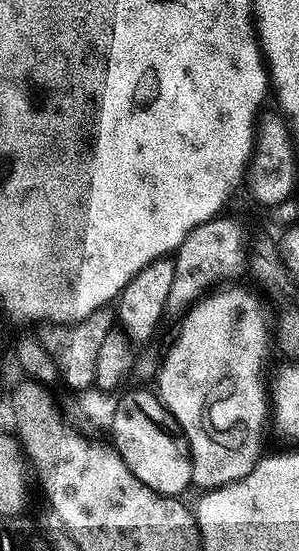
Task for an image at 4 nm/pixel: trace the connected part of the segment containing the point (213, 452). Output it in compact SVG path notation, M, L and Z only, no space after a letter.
M238 285L209 294L185 314L186 328L179 333L166 360L163 363L161 360L156 371L156 394L169 409L173 422L182 426L181 434L190 446L195 488L213 489L240 481L252 473L264 455L262 430L268 427L268 389L264 379L262 383L262 361L266 357L266 350L272 347L272 335L266 332L266 319L254 297L255 292L234 286Z

